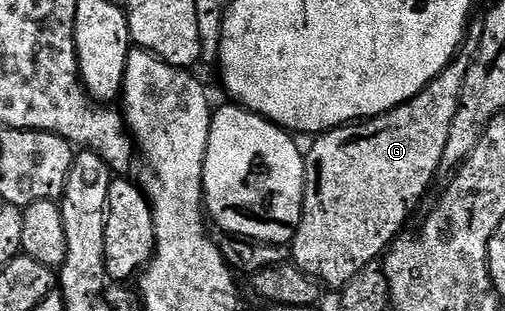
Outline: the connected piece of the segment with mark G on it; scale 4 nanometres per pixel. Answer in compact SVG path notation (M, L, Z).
M478 21L469 24L464 43L465 53L455 55L453 61L416 97L401 103L396 109L385 111L383 115L323 131L311 142L314 144L310 151L308 147L305 152L306 188L300 225L292 244L293 266L299 267L327 288L341 289L348 281L352 281L352 277L356 277L356 273L360 273L360 269L375 262L403 234L402 226L410 210L425 197L434 178L440 175L439 167L449 139L449 129L452 128L453 118L460 105L461 86L464 85L471 57L477 53L482 28L483 24Z

